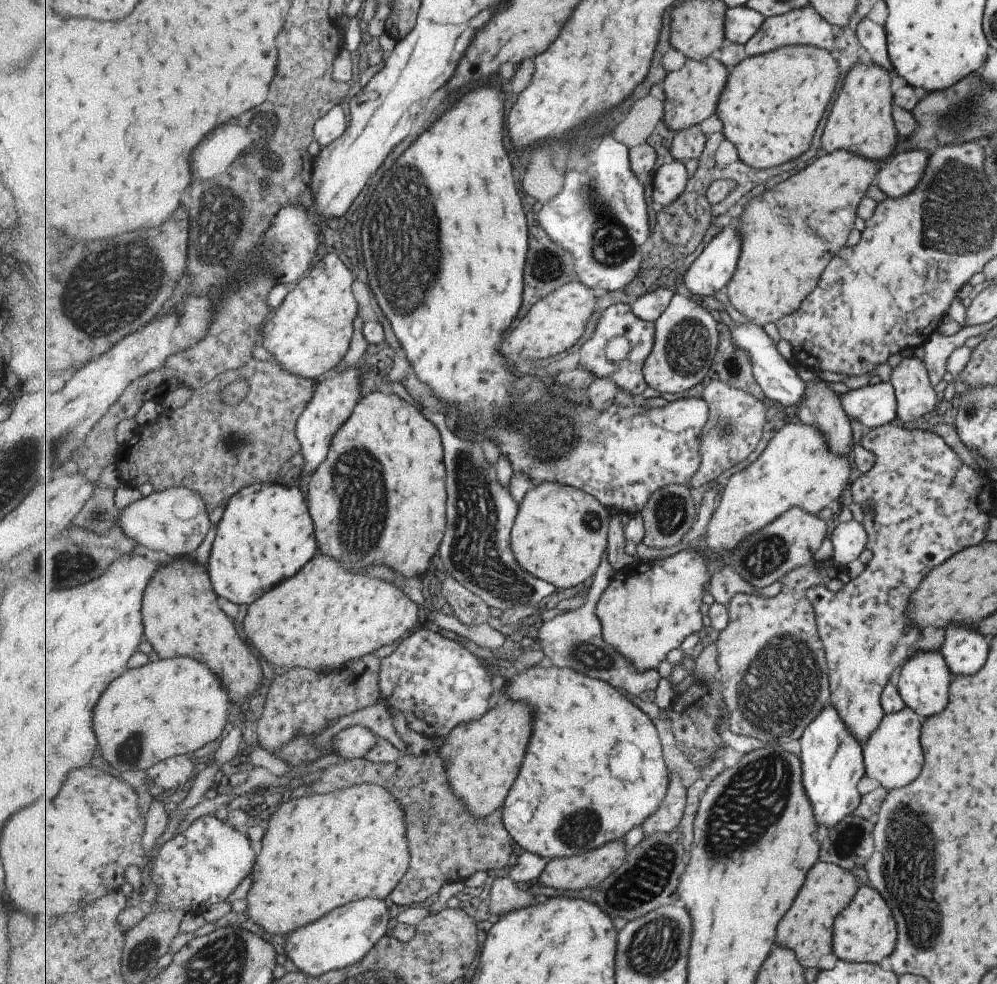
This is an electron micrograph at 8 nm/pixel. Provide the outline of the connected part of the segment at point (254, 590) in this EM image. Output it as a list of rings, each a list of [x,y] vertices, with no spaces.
[[[259,482],[242,488],[227,502],[217,527],[208,571],[212,584],[215,584],[214,592],[239,604],[253,604],[255,600],[259,600],[277,587],[279,582],[287,582],[287,578],[293,578],[313,560],[317,550],[320,550],[309,502],[301,494],[301,490],[290,482]]]

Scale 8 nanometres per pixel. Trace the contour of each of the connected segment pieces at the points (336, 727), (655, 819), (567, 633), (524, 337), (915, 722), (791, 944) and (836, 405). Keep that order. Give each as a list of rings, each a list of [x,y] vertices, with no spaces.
[[[383,702],[343,716],[332,723],[326,730],[316,734],[316,736],[323,736],[323,740],[319,740],[319,748],[329,746],[332,737],[337,732],[342,728],[355,724],[368,728],[369,732],[375,737],[379,736],[389,740],[397,750],[402,752],[403,756],[408,754],[406,752],[407,746],[405,746],[405,743],[396,732],[393,726],[392,717]]]
[[[670,772],[670,788],[666,800],[663,800],[659,811],[651,814],[642,824],[645,837],[653,836],[655,832],[671,832],[680,826],[687,796],[688,790],[683,786],[681,776],[677,772]]]
[[[605,550],[603,562],[595,572],[592,584],[589,586],[585,603],[562,615],[543,622],[536,635],[536,642],[540,642],[541,649],[547,657],[547,662],[559,668],[573,668],[577,672],[589,674],[591,678],[605,680],[617,688],[622,688],[629,695],[639,696],[644,691],[650,695],[659,688],[661,674],[658,670],[639,672],[631,660],[627,660],[621,652],[617,652],[603,636],[603,624],[596,613],[596,606],[601,594],[608,587],[615,570],[608,562],[608,550]]]
[[[569,281],[561,290],[555,290],[553,294],[531,307],[521,326],[517,326],[503,342],[503,352],[507,352],[511,364],[517,364],[525,358],[545,360],[573,348],[583,338],[587,324],[597,308],[597,300],[598,297],[589,286],[585,286],[583,282]]]
[[[903,706],[899,712],[884,714],[877,728],[863,742],[863,760],[866,764],[867,776],[875,778],[885,790],[891,791],[907,786],[909,782],[917,778],[923,764],[923,756],[919,748],[921,722],[923,719],[919,715],[915,714],[911,708]]]
[[[821,861],[814,864],[811,876],[807,876],[807,884],[803,884],[803,892],[799,892],[791,912],[787,912],[783,924],[779,924],[779,946],[791,948],[799,956],[803,968],[815,968],[821,956],[831,952],[832,924],[837,914],[851,902],[855,890],[855,878],[847,869]]]
[[[811,380],[803,382],[805,384],[805,392],[803,392],[803,400],[798,411],[800,422],[809,424],[813,428],[819,428],[819,432],[823,432],[823,440],[827,442],[827,450],[835,456],[847,456],[849,448],[851,448],[851,428],[849,420],[841,408],[839,396],[833,392],[823,380]]]

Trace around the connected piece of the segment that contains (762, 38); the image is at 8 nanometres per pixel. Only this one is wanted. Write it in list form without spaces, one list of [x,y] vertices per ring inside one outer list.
[[[808,5],[803,9],[793,9],[785,15],[767,17],[761,30],[746,44],[746,52],[748,56],[757,56],[757,54],[767,54],[792,45],[830,48],[833,38],[829,22],[823,20],[823,18]]]

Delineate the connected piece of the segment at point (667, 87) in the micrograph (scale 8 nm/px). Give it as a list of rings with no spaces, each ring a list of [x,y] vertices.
[[[712,56],[705,60],[686,59],[678,71],[671,71],[664,78],[665,114],[663,123],[674,132],[693,128],[717,113],[719,100],[729,80],[729,68]]]

